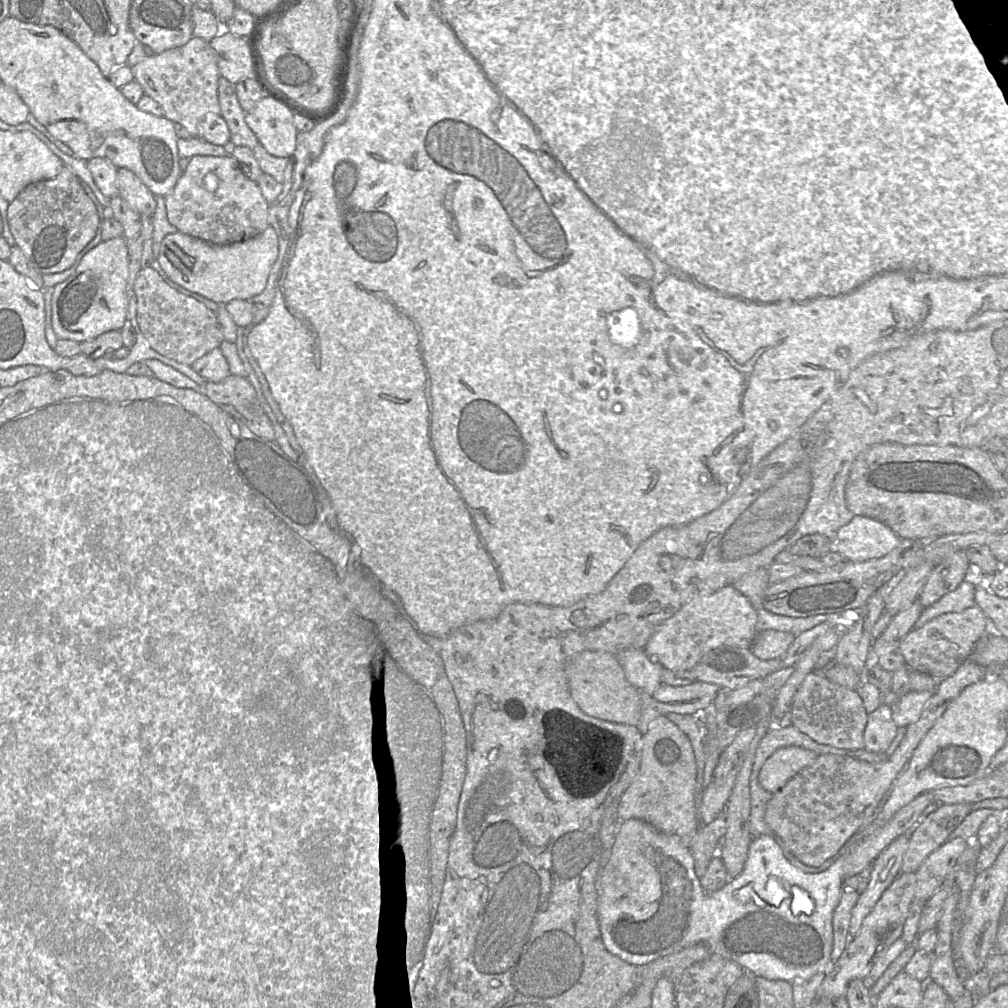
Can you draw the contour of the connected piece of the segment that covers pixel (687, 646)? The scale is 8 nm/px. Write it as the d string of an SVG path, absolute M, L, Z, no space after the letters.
M725 586L709 595L697 595L685 603L672 617L664 620L648 640L645 652L663 668L690 671L710 650L721 646L751 648L756 636L757 613L750 601L733 586Z

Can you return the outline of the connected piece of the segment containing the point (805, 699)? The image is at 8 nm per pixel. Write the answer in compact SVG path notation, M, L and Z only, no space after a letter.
M811 671L795 693L790 713L792 726L820 744L847 750L864 748L868 713L857 689L836 684L824 674Z

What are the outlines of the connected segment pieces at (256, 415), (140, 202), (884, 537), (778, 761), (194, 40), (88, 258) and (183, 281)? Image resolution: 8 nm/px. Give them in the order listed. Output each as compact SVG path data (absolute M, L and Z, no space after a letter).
M230 374L218 383L207 382L204 392L217 405L231 405L240 414L240 420L255 435L275 441L271 420L263 410L257 393L248 379Z
M118 168L117 188L119 196L141 216L152 217L156 210L155 195L129 169Z
M860 515L842 526L837 538L834 549L845 560L853 562L883 557L901 542L898 535L882 522Z
M802 747L780 748L763 764L759 782L766 791L775 794L802 769L812 765L817 758L815 752Z
M192 37L185 45L166 50L160 54L147 56L131 68L134 80L141 85L144 95L159 103L164 111L164 117L173 123L182 125L192 137L198 137L199 124L207 114L220 115L221 110L218 99L220 73L217 55L209 42L198 37Z
M124 236L100 242L85 254L71 276L52 288L51 321L52 329L58 339L81 343L105 332L122 328L127 320L129 306L129 295L127 293L128 264L128 245Z
M268 226L255 238L230 245L214 245L181 232L169 234L162 240L158 261L173 282L208 300L227 304L263 292L277 256L278 237Z

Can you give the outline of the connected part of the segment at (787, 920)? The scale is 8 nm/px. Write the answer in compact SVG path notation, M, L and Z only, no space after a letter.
M629 819L619 823L613 838L610 858L604 868L598 874L598 907L597 914L602 935L602 941L606 949L633 966L642 966L659 958L677 953L696 944L704 944L711 954L739 964L746 973L755 977L769 980L784 980L788 982L803 981L817 973L826 972L831 964L831 952L833 948L832 917L840 900L840 890L845 879L845 856L838 858L828 869L821 873L806 873L792 865L784 856L782 849L770 835L753 837L744 868L737 878L729 879L728 883L719 891L706 892L700 884L700 878L695 873L694 859L687 845L677 836L659 832L648 823Z

